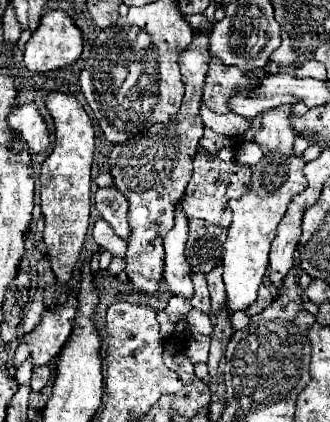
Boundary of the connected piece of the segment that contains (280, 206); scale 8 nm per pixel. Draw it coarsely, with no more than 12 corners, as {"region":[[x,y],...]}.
{"region":[[278,152],[230,200],[224,284],[246,310],[268,268],[270,242],[306,190],[304,158]]}

